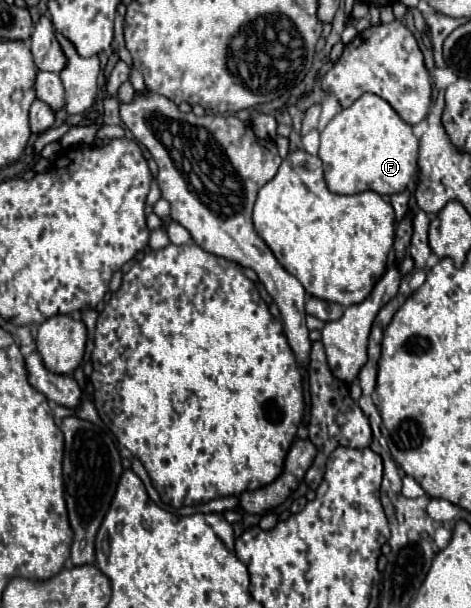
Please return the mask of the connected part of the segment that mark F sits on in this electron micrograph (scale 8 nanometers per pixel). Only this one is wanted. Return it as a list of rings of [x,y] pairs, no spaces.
[[[364,93],[350,107],[334,115],[320,131],[318,157],[322,159],[326,183],[332,193],[354,195],[376,191],[380,195],[394,195],[404,191],[416,175],[418,139],[388,101],[374,93]]]

